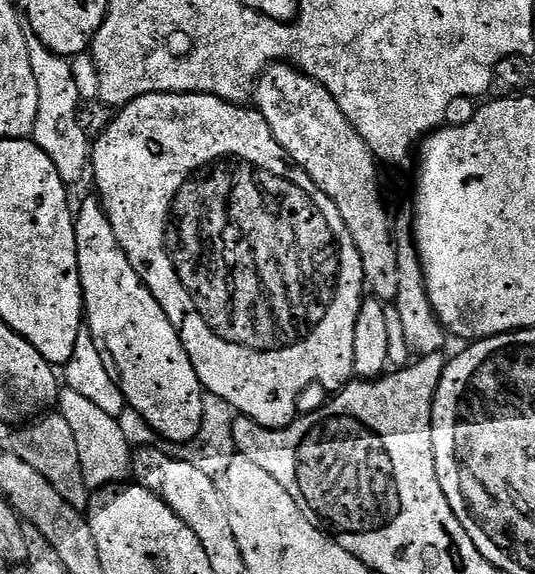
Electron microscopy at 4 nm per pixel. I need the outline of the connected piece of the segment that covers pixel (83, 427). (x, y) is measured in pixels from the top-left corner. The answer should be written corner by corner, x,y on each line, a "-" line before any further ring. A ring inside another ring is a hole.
71,387
61,392
58,413
68,420
70,429
74,431
80,462
84,468
84,479
93,490
104,489
107,485
119,486
129,480
128,472
131,471
132,465
134,469
134,457
132,461
132,453
128,450
128,437
124,434
124,429
120,426
121,422
117,418
106,415
102,407
90,403
86,395
-
119,481
124,482
119,483

